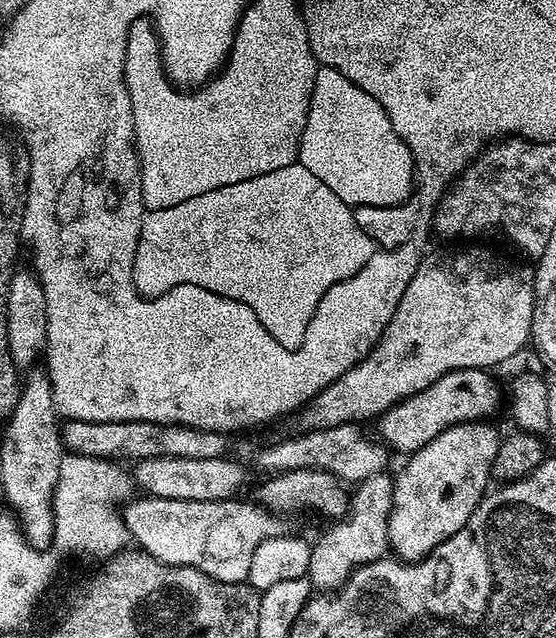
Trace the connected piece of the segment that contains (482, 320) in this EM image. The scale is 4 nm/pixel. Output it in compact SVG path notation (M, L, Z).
M437 249L434 253L426 252L417 263L415 275L411 276L411 281L407 285L407 289L403 292L398 306L395 307L395 313L391 315L391 323L387 323L387 327L383 331L383 335L375 343L375 347L364 359L355 367L348 369L339 379L335 379L323 391L319 391L307 402L301 406L297 417L297 429L308 431L311 429L327 429L329 427L339 427L350 423L365 423L365 420L376 419L381 414L387 412L391 407L395 407L403 399L407 399L411 395L415 395L419 391L423 391L427 387L431 387L431 383L435 383L435 379L439 379L443 375L447 375L456 369L484 369L492 370L492 365L501 365L504 361L509 361L521 348L526 344L530 344L533 335L533 304L535 303L535 291L533 290L533 274L534 270L529 269L525 265L517 265L514 269L509 269L509 265L505 261L500 261L495 254L489 249Z

